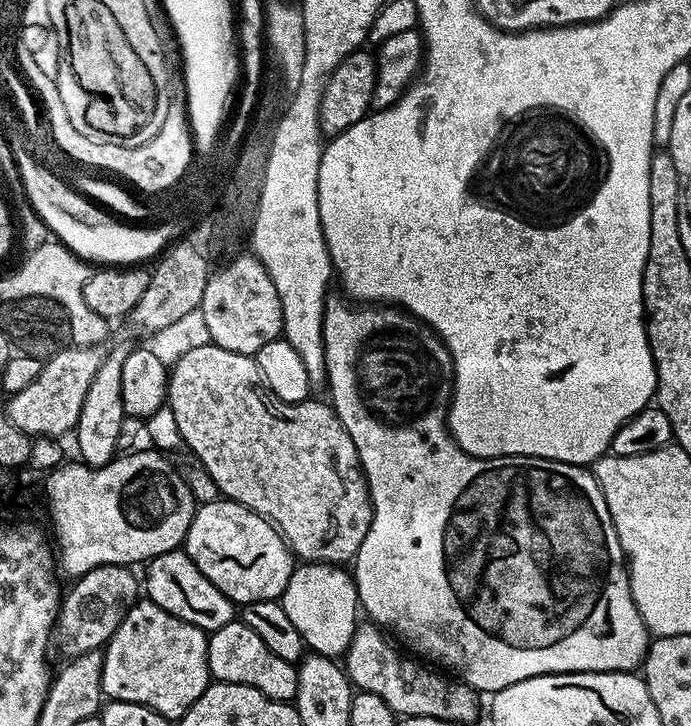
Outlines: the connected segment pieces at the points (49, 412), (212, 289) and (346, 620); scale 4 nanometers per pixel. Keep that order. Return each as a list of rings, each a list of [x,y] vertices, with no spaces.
[[[69,346],[58,354],[43,361],[38,378],[26,386],[26,390],[18,390],[7,397],[6,407],[8,417],[18,430],[22,430],[30,438],[64,438],[71,433],[78,422],[78,414],[82,414],[82,402],[86,402],[86,390],[90,390],[90,382],[98,374],[100,364],[103,364],[105,353],[96,346]]]
[[[239,254],[233,256],[223,266],[211,273],[202,294],[198,316],[204,319],[207,339],[222,346],[222,350],[234,350],[234,354],[255,357],[266,342],[277,339],[283,333],[282,302],[270,274],[255,255]]]
[[[311,562],[293,567],[290,582],[286,582],[286,590],[280,595],[279,602],[282,610],[286,610],[290,617],[294,630],[298,630],[298,634],[304,639],[305,649],[317,656],[333,658],[343,657],[348,651],[358,627],[358,601],[356,582],[347,567]]]

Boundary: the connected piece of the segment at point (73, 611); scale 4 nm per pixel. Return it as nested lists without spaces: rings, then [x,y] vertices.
[[[107,564],[90,570],[75,581],[72,589],[63,593],[60,614],[54,629],[55,647],[60,647],[64,658],[81,656],[103,649],[108,639],[118,630],[122,618],[136,603],[142,592],[142,584],[131,567],[123,564]]]

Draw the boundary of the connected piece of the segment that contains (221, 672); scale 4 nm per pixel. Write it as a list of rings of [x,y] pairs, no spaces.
[[[239,618],[232,619],[217,632],[208,637],[208,671],[213,681],[221,684],[241,684],[250,686],[272,700],[292,702],[298,690],[297,665],[286,658],[278,658],[250,626],[246,626]]]

